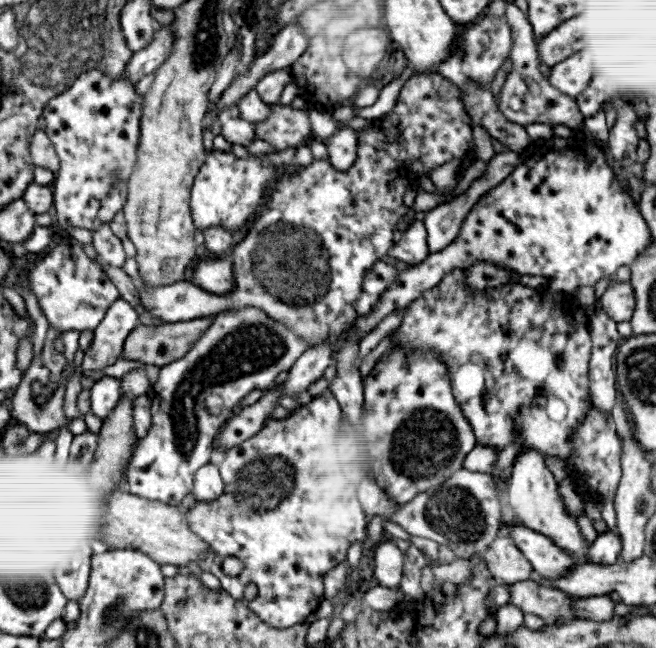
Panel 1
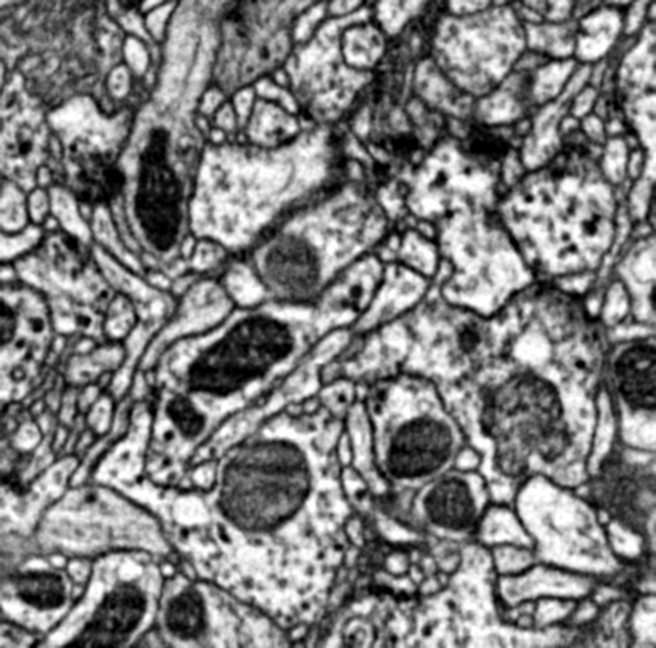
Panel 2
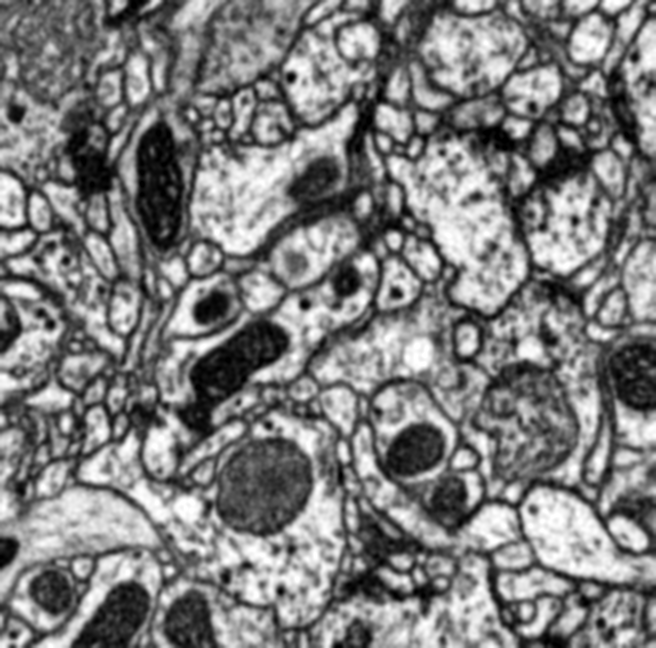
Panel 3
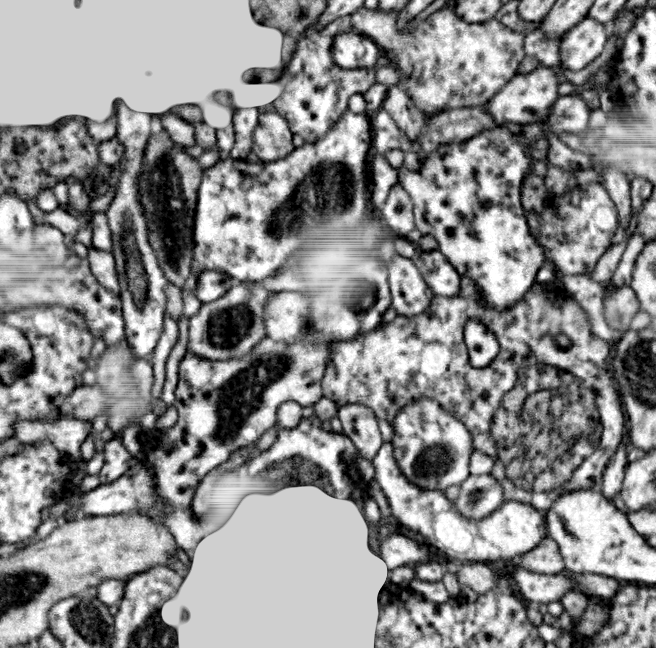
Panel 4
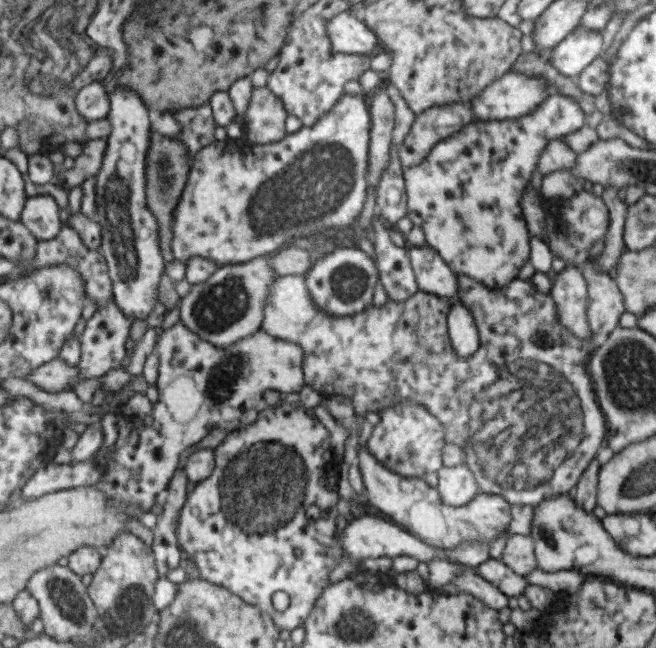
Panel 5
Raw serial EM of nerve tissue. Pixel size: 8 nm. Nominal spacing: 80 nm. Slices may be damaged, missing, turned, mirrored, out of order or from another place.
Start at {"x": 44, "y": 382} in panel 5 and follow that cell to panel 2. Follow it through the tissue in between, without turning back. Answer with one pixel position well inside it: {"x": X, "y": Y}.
{"x": 81, "y": 370}

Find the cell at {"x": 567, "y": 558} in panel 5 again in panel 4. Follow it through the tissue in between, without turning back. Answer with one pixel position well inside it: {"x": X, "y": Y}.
{"x": 593, "y": 537}

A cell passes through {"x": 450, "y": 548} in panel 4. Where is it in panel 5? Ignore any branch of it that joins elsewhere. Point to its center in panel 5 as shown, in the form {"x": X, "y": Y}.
{"x": 408, "y": 502}

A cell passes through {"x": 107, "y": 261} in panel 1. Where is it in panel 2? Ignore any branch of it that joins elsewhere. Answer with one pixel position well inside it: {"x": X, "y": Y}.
{"x": 102, "y": 230}

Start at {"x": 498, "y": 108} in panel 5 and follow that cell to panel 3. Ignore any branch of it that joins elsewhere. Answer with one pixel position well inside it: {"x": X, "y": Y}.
{"x": 528, "y": 94}

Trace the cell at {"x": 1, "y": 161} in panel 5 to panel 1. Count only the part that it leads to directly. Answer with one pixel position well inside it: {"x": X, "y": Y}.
{"x": 13, "y": 223}

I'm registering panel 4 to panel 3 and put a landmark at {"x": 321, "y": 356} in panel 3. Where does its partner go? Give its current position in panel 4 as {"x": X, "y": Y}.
{"x": 337, "y": 370}

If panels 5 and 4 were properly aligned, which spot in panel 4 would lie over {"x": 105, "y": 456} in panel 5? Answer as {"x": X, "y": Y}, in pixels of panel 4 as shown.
{"x": 127, "y": 482}

